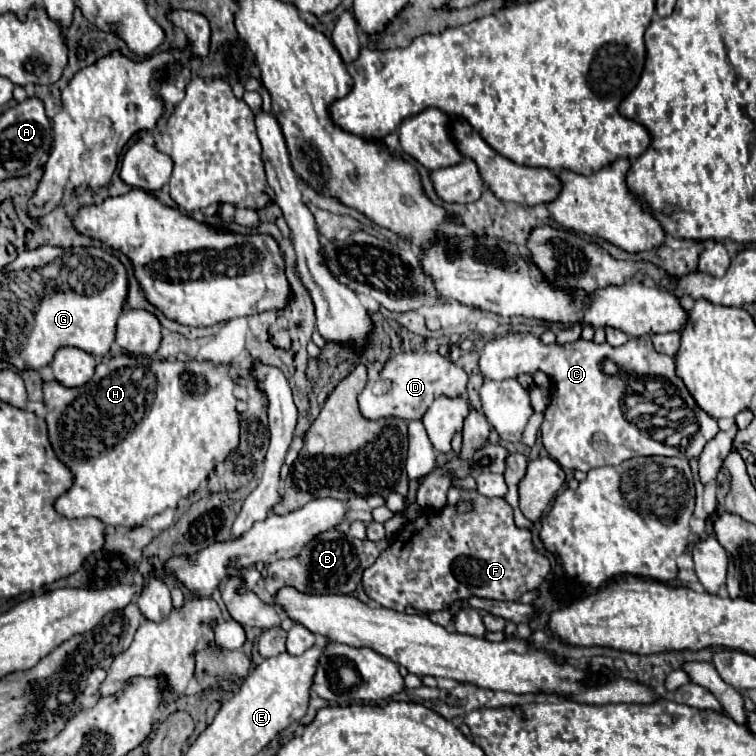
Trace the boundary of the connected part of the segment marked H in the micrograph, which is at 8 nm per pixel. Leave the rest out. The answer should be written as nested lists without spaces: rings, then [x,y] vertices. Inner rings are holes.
[[[118,355],[112,359],[106,359],[102,363],[96,365],[96,373],[92,377],[92,381],[88,381],[82,387],[76,389],[68,389],[62,387],[56,381],[44,383],[44,405],[46,405],[46,423],[48,423],[48,437],[50,437],[50,445],[56,453],[56,457],[72,471],[72,487],[60,495],[54,501],[54,509],[70,519],[78,519],[78,517],[96,517],[100,519],[104,525],[114,525],[114,527],[140,527],[144,519],[154,517],[166,509],[174,509],[178,505],[178,501],[182,497],[188,497],[190,493],[194,493],[198,489],[198,485],[208,477],[208,473],[226,459],[226,455],[230,451],[234,451],[238,447],[238,429],[240,429],[240,421],[238,421],[238,411],[236,411],[236,397],[232,395],[236,387],[236,381],[230,379],[230,367],[228,365],[216,365],[210,361],[150,361],[148,357],[128,357],[128,355]]]

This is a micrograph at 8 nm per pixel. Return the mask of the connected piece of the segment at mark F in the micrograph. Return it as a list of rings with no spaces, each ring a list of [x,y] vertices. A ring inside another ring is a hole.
[[[452,489],[448,491],[448,507],[444,507],[442,511],[420,513],[420,517],[416,519],[416,531],[414,521],[406,523],[406,527],[392,541],[392,545],[386,551],[382,551],[382,555],[372,567],[364,571],[362,585],[370,599],[392,611],[404,611],[406,607],[414,607],[418,611],[440,611],[448,609],[454,601],[468,599],[472,595],[500,601],[516,601],[526,591],[542,585],[548,573],[550,559],[536,551],[530,529],[516,527],[512,507],[504,499],[488,499],[478,491]],[[460,499],[472,499],[474,509],[460,515],[454,509],[456,501]]]

